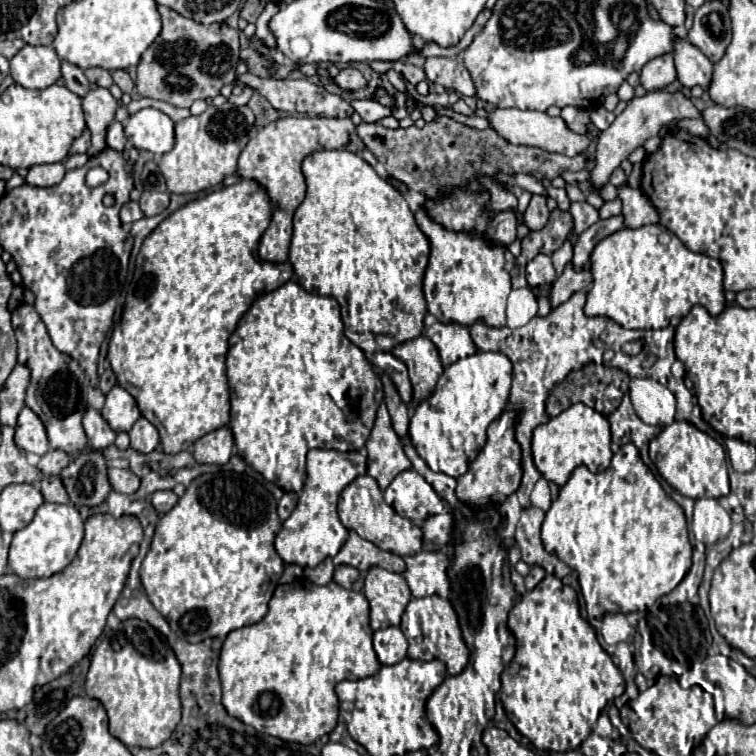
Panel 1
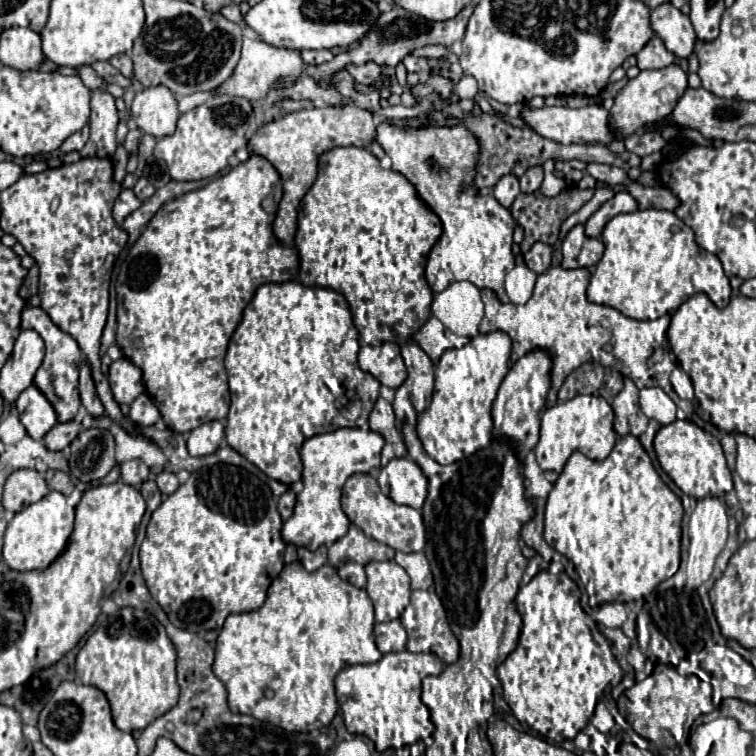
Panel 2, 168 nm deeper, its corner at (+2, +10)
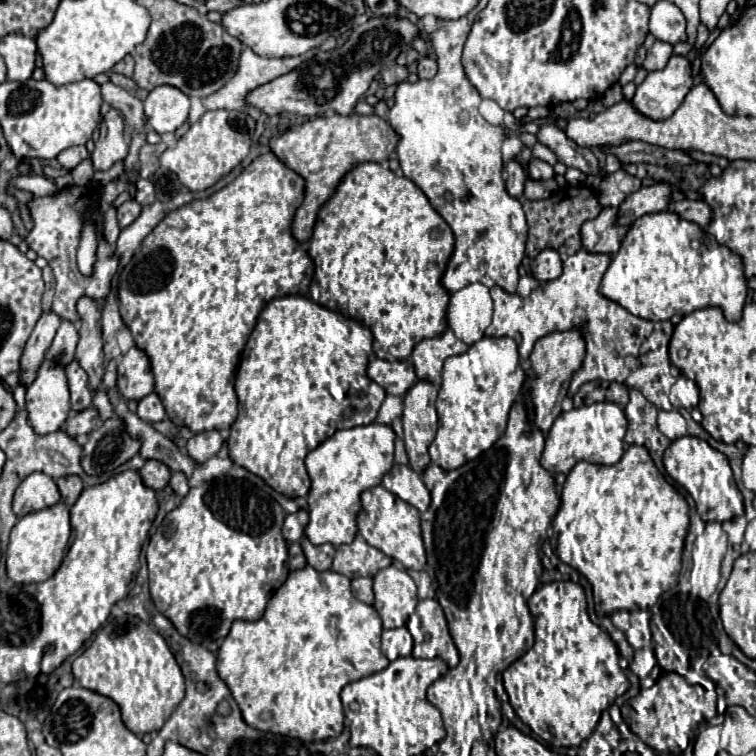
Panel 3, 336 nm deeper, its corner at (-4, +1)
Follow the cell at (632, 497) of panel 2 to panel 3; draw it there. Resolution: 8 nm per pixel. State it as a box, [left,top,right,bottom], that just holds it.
[552,445,688,616]

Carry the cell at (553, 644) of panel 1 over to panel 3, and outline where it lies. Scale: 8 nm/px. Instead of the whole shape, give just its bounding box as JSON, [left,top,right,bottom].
[502,581,630,747]

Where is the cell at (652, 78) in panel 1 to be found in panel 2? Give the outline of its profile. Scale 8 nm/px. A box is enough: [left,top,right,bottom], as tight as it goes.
[636,36,676,70]

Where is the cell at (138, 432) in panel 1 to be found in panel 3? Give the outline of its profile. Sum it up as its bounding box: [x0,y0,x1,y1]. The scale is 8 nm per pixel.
[138,393,164,423]

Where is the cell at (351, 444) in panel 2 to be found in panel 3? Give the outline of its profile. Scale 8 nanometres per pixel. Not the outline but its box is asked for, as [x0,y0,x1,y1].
[306,423,394,545]

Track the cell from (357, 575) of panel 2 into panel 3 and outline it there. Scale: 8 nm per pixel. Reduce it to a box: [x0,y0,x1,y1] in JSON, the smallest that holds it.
[352,577,374,605]

